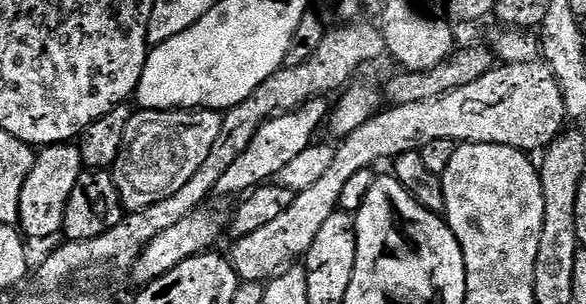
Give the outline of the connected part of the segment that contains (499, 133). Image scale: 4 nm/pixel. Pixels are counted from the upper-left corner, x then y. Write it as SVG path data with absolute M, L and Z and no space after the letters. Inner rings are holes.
M539 60L496 65L471 84L457 88L455 91L449 91L437 99L401 104L400 106L388 105L335 146L335 159L333 164L329 164L325 176L321 176L321 180L317 180L317 184L313 184L310 188L298 191L293 204L289 204L289 212L277 216L277 220L272 220L269 224L265 224L265 228L260 228L259 231L253 232L249 236L234 239L235 247L232 248L231 254L229 253L231 267L237 272L240 283L261 282L266 284L292 264L298 263L309 252L313 240L317 240L317 232L321 232L325 220L329 220L329 216L333 216L339 210L341 191L345 189L346 182L352 176L357 176L357 172L371 170L378 162L383 162L386 158L387 161L393 160L405 152L418 151L433 140L453 140L456 144L465 142L501 144L524 152L532 152L531 150L539 152L550 146L559 137L564 129L563 122L565 123L565 111L561 88L555 77L551 75L551 69Z

